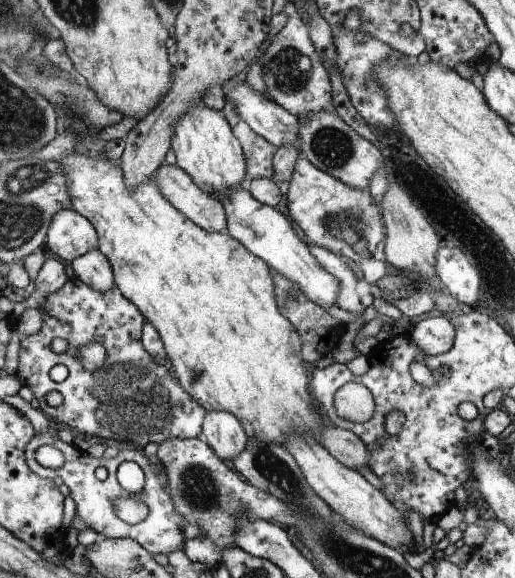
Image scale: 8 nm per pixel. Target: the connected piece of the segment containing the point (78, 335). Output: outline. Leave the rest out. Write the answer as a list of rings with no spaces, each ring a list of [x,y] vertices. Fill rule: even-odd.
[[[76,275],[71,277],[59,291],[46,297],[40,307],[42,325],[38,332],[23,333],[20,338],[19,365],[16,376],[22,385],[27,385],[39,400],[40,409],[44,415],[54,419],[57,426],[69,425],[82,435],[95,435],[103,439],[115,439],[129,446],[144,449],[149,444],[162,445],[163,442],[174,439],[191,439],[203,437],[203,425],[207,411],[195,398],[188,394],[180,384],[179,379],[169,372],[163,364],[157,363],[146,350],[142,342],[142,330],[145,328],[146,316],[119,291],[117,285],[106,292],[95,291],[83,283]],[[61,337],[68,341],[69,346],[61,353],[51,350],[51,341]],[[91,341],[97,341],[105,346],[107,355],[104,365],[96,370],[88,370],[79,359],[80,350]],[[63,363],[69,370],[68,377],[63,382],[55,382],[49,376],[51,367]],[[49,391],[59,391],[64,397],[60,407],[51,407],[45,400]]]

